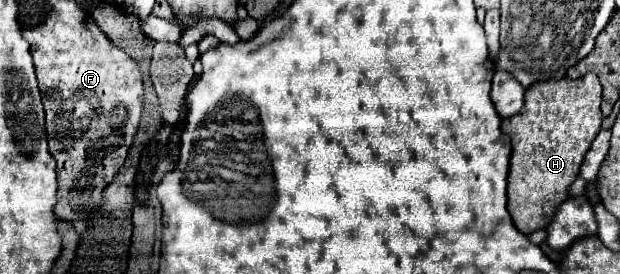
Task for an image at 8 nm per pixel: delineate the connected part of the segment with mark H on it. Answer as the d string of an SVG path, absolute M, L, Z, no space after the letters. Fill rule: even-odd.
M594 72L578 80L562 78L556 82L538 82L526 90L524 108L506 120L502 120L502 132L512 140L512 160L510 160L510 176L508 176L508 212L522 234L532 234L540 228L546 228L558 206L568 200L568 188L580 174L580 164L584 162L586 152L590 150L590 142L598 136L602 126L602 86Z

